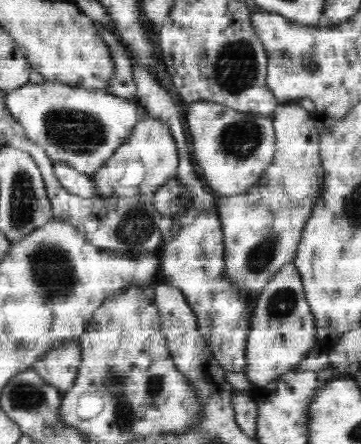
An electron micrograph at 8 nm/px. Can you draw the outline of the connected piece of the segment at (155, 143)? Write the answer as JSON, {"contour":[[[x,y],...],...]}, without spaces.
{"contour":[[[142,112],[129,138],[113,153],[91,179],[96,183],[97,197],[139,196],[155,192],[170,178],[176,176],[180,155],[168,122]]]}

